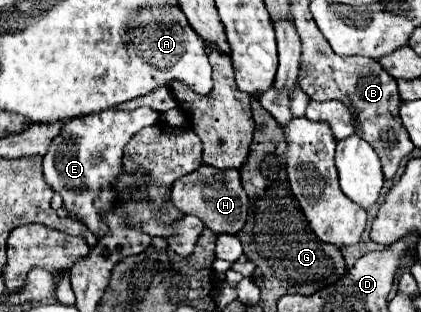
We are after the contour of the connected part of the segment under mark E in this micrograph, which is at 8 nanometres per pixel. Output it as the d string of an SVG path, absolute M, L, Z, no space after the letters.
M112 107L94 115L90 113L84 117L74 117L64 125L62 133L52 141L48 153L44 155L46 183L62 195L64 209L80 223L84 223L96 235L96 239L102 239L108 233L108 225L104 225L102 213L108 213L118 201L112 189L124 173L122 149L126 141L146 125L159 121L160 114L148 107L134 111L116 111Z

